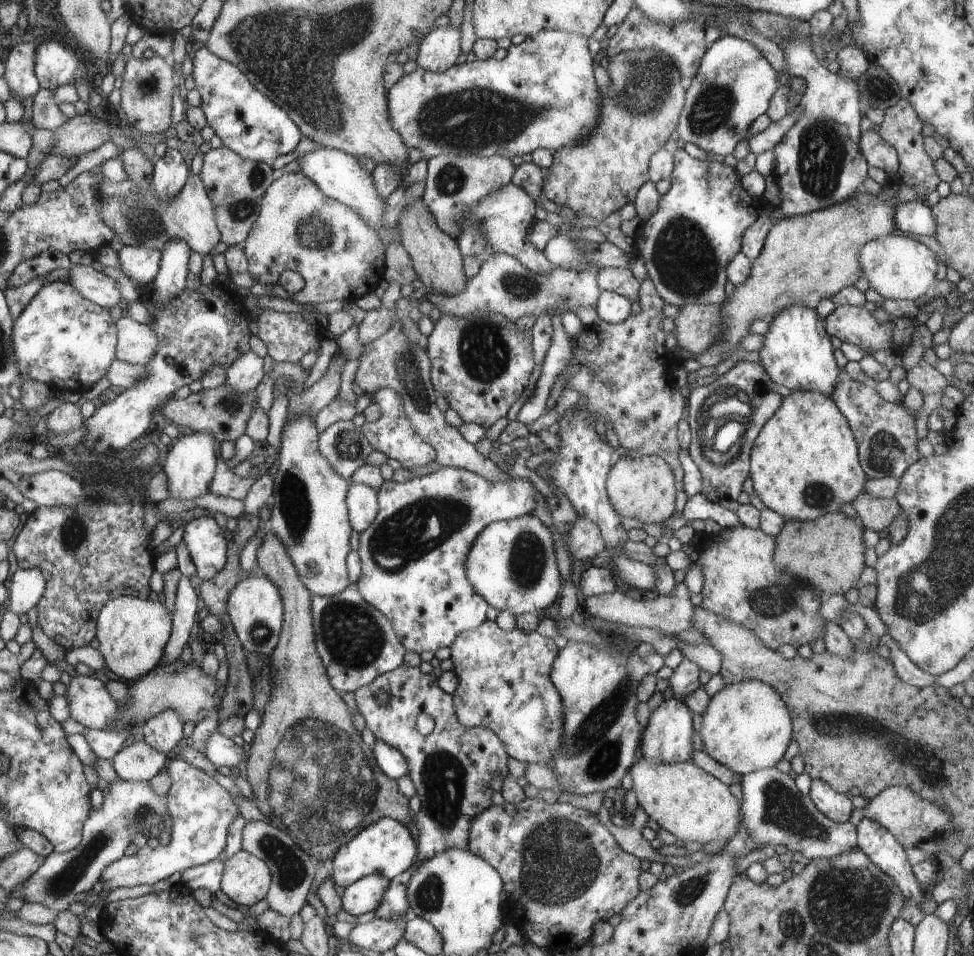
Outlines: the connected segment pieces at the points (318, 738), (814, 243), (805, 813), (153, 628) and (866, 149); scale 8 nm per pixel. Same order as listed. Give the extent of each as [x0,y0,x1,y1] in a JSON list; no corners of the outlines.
[[246,532,418,864],[694,184,919,366],[741,767,858,861],[98,596,173,680],[860,130,900,174]]

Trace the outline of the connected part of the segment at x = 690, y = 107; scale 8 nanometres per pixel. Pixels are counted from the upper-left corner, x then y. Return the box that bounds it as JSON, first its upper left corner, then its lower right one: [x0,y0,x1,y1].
[677,34,782,156]

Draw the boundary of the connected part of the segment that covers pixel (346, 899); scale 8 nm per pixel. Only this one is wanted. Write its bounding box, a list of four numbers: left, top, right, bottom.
[341,874,392,916]

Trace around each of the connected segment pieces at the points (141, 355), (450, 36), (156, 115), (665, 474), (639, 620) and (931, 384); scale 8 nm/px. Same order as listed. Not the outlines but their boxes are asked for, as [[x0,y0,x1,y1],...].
[[117,317,157,365],[416,25,460,73],[119,54,176,133],[607,452,676,524],[581,583,694,635],[906,359,949,439]]

